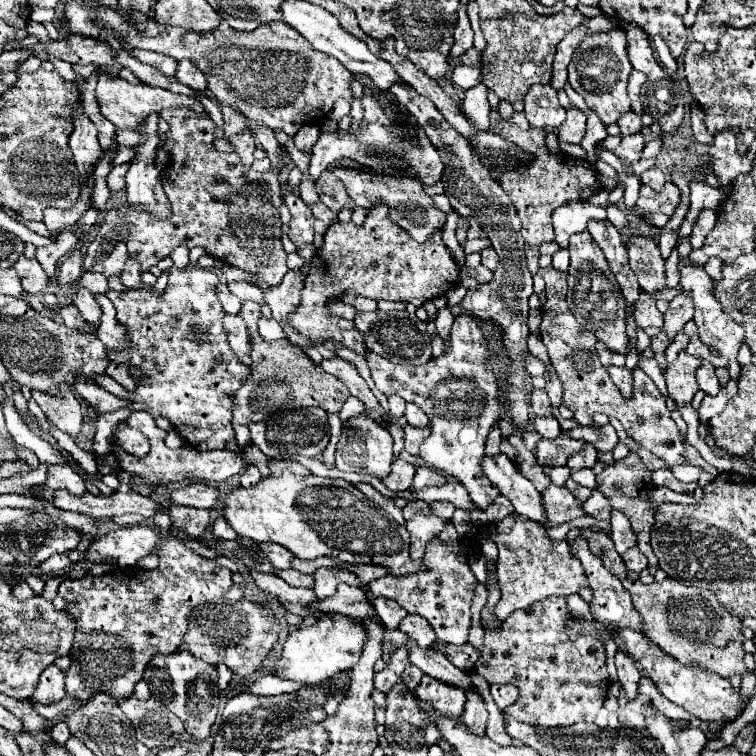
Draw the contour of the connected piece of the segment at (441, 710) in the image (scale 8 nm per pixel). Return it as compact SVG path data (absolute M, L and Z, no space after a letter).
M423 675L421 683L415 687L413 691L417 697L421 697L421 701L429 701L433 705L433 709L437 709L437 713L441 717L461 717L463 715L463 705L465 705L465 693L457 687L445 685L429 675Z

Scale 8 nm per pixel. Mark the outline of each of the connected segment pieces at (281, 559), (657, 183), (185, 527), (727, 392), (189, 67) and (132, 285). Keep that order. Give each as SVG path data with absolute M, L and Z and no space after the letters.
M259 543L257 547L265 553L265 557L271 561L271 565L275 569L287 569L287 567L291 567L293 555L285 547L281 547L277 543Z
M653 167L653 169L649 169L649 171L645 171L645 173L641 175L641 183L643 183L643 185L649 185L653 191L661 191L663 185L665 185L665 181L667 181L667 177L665 177L663 171L657 169L657 167Z
M171 505L169 515L173 521L173 527L185 531L187 535L201 535L211 525L209 509L197 509L197 507L185 507L185 505Z
M729 381L727 387L721 387L721 391L719 391L715 397L705 395L705 399L703 399L703 403L701 403L701 409L699 409L699 421L701 421L701 423L707 423L715 413L719 413L719 411L727 405L727 401L729 401L735 393L737 393L737 383L735 383L735 381Z
M181 61L177 65L175 75L177 75L177 81L181 81L183 85L187 85L187 87L199 91L199 93L207 91L207 79L205 79L205 75L191 61Z
M127 259L125 269L123 269L123 273L121 273L121 283L123 283L127 289L137 289L137 287L141 287L141 267L137 265L137 261Z

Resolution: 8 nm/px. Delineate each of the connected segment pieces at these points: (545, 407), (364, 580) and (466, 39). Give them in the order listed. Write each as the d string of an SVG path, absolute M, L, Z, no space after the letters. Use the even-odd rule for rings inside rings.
M531 389L529 393L529 403L535 415L551 415L551 405L549 405L549 397L543 389Z
M349 565L349 569L359 577L359 581L361 581L363 587L365 587L369 581L377 579L377 577L387 575L387 571L385 571L383 567L379 567L379 565Z
M461 5L459 7L459 21L455 25L455 45L453 45L451 53L453 53L453 57L459 57L471 47L473 47L473 29L471 29L469 17L465 13L465 7Z

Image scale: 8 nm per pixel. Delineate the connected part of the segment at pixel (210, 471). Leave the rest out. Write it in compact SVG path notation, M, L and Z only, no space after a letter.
M135 411L127 421L129 427L139 429L149 441L151 441L151 451L145 457L133 457L129 453L125 453L119 445L117 445L117 429L113 431L113 435L109 437L109 451L113 451L113 455L119 461L121 471L135 475L135 477L143 477L147 481L157 481L157 483L181 483L183 479L205 479L205 481L225 481L237 473L241 473L241 469L245 471L247 463L243 461L243 453L231 453L231 451L199 451L193 447L181 447L181 449L169 449L165 445L165 431L161 431L153 417L147 411Z

